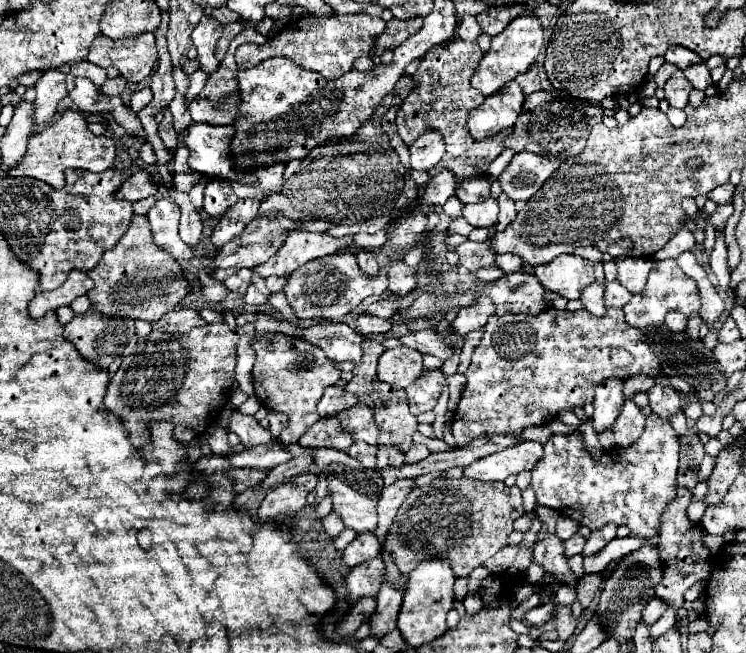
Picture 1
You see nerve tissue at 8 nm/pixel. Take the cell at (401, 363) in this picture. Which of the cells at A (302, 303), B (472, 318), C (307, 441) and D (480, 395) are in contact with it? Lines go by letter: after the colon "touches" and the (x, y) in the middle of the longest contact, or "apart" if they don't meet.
A: apart
B: apart
C: apart
D: apart

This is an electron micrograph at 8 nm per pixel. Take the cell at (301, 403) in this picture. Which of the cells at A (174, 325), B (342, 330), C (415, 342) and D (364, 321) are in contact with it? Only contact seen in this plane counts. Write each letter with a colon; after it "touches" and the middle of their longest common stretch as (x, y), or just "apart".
A: apart
B: touches (320, 348)
C: apart
D: apart

